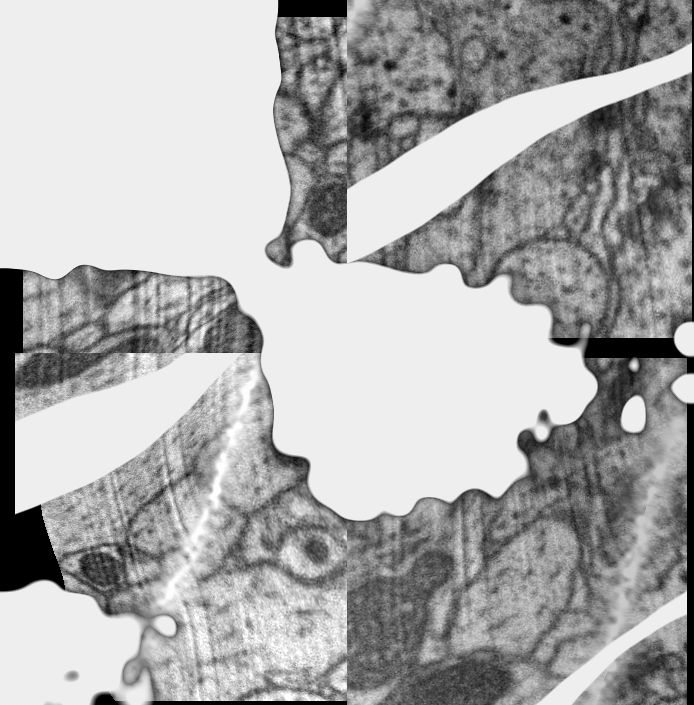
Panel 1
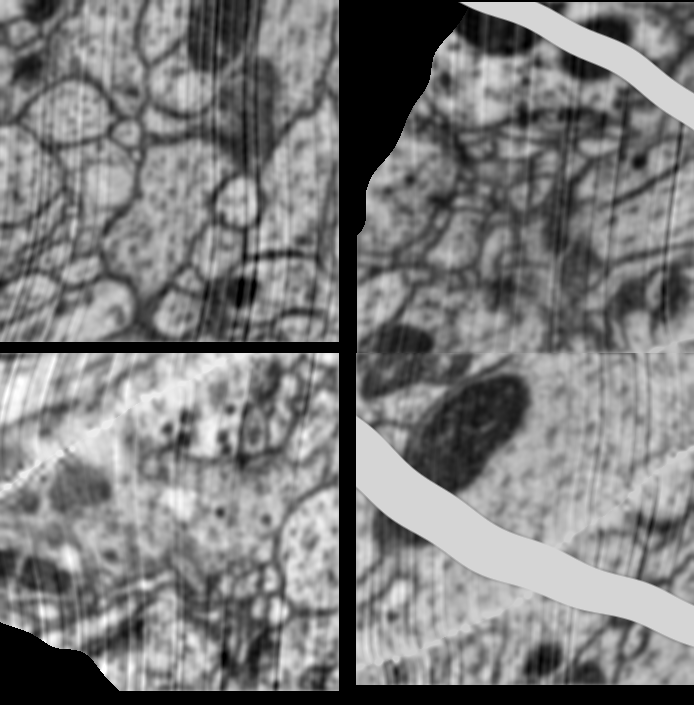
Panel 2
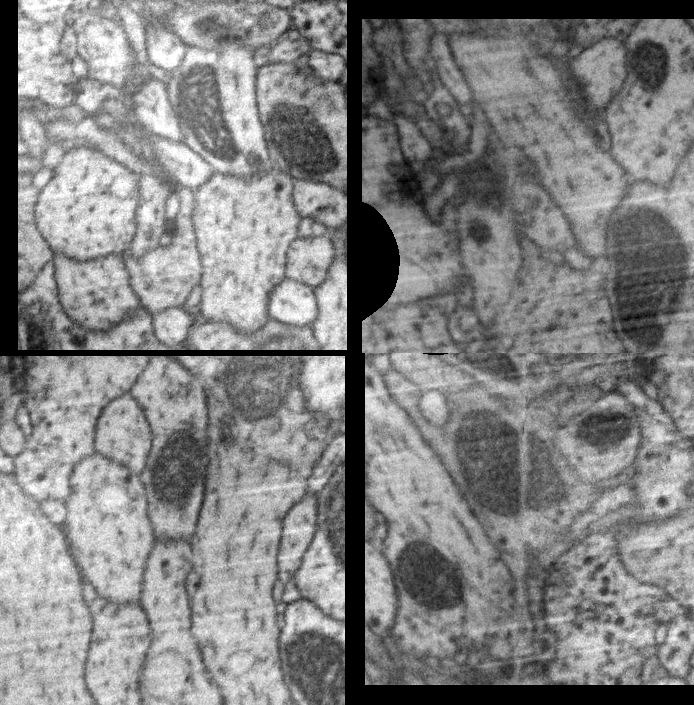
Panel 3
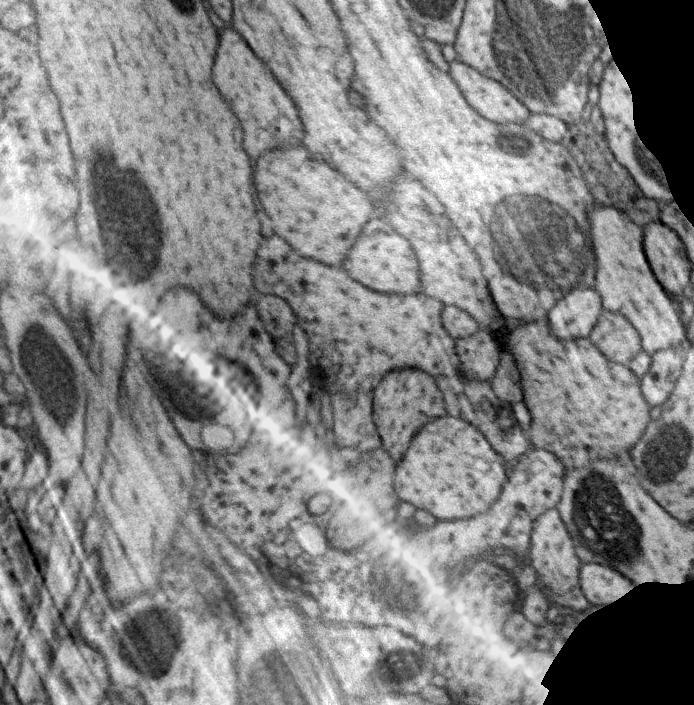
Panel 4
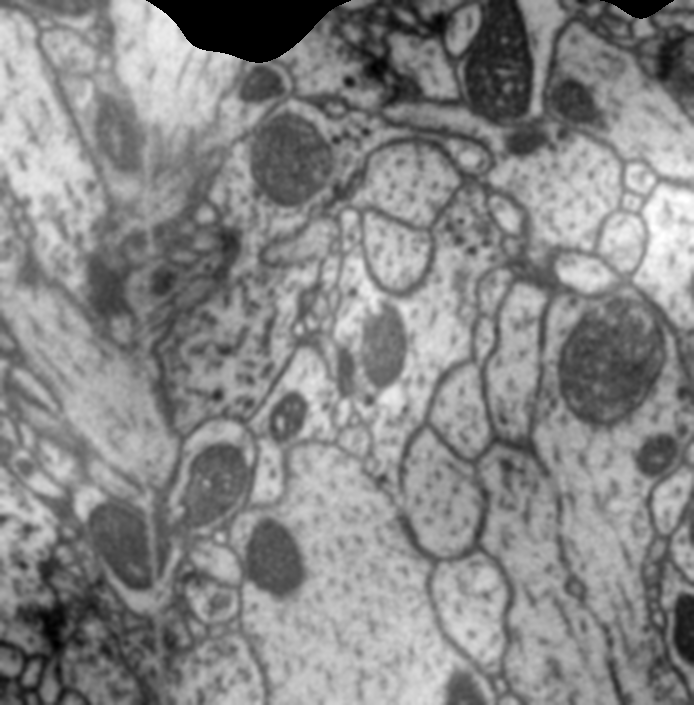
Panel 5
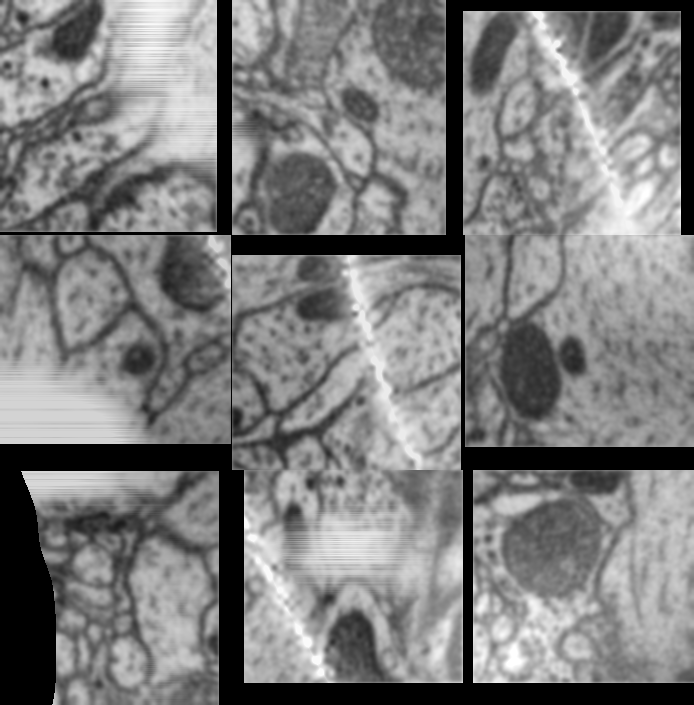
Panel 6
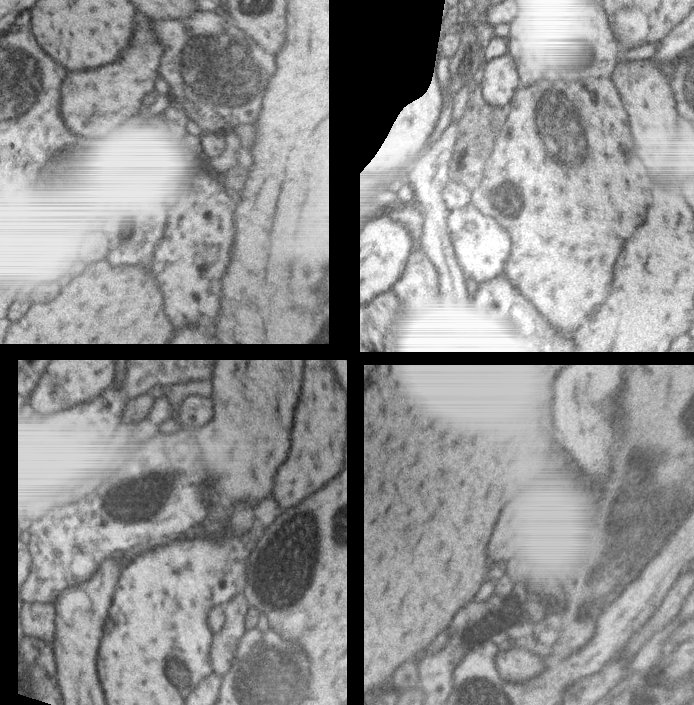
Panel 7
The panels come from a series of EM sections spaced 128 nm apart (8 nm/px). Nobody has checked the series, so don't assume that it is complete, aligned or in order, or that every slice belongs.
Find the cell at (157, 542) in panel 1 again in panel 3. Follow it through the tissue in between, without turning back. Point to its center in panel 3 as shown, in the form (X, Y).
(120, 637)

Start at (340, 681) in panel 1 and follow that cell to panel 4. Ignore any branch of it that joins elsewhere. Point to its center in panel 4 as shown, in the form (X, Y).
(490, 100)

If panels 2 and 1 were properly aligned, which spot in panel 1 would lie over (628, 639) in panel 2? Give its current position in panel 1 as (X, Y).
(299, 538)

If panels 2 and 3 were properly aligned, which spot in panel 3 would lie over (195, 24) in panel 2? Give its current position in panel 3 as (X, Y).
(152, 458)

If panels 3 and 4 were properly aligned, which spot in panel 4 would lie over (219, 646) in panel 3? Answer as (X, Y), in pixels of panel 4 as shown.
(349, 42)

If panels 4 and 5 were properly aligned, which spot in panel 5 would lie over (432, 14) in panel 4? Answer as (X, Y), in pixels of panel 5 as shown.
(683, 611)

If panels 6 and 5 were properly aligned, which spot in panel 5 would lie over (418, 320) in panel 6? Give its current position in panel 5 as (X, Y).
(431, 164)

